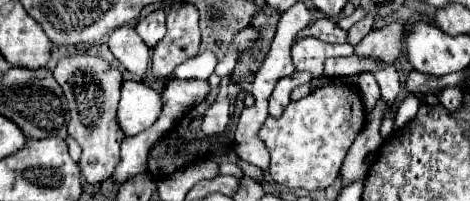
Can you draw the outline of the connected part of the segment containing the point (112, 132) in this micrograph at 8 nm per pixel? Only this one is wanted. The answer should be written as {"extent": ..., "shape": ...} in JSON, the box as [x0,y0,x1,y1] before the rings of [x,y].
{"extent":[53,54,125,184],"shape":[[[73,54],[63,58],[55,66],[53,78],[63,88],[63,94],[69,104],[69,114],[71,114],[69,136],[75,138],[75,142],[83,148],[79,160],[83,178],[89,184],[109,180],[119,162],[119,146],[125,138],[117,126],[117,114],[115,114],[121,92],[121,70],[109,68],[109,64],[97,56]]]}

